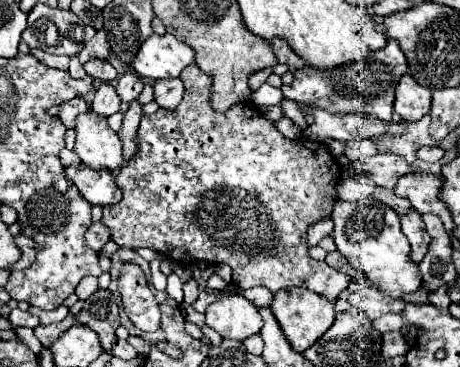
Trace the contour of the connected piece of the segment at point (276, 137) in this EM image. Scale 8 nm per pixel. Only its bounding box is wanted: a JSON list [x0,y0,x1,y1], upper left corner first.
[101,64,349,302]

